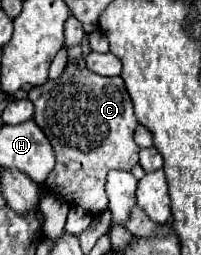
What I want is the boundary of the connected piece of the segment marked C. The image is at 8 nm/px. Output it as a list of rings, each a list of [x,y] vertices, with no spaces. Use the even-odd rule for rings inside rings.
[[[69,61],[57,81],[31,87],[29,99],[35,105],[33,119],[43,129],[57,155],[57,165],[45,185],[71,205],[79,205],[93,215],[105,211],[107,173],[111,169],[131,171],[139,163],[139,147],[133,141],[133,131],[139,121],[123,79],[95,75]]]

